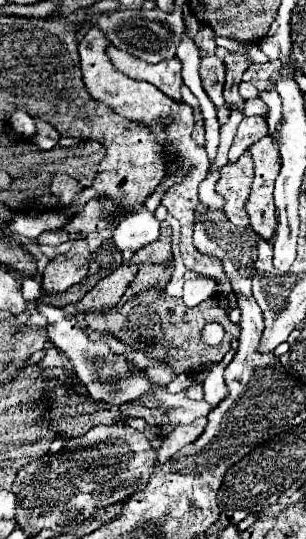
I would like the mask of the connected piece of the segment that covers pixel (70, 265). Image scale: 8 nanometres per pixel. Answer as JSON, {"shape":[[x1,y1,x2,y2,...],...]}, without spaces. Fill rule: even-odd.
{"shape":[[76,238,68,254,56,256,54,260,48,262,42,274,42,288,46,292,56,294,78,284,88,272,88,258,90,250,86,238]]}

